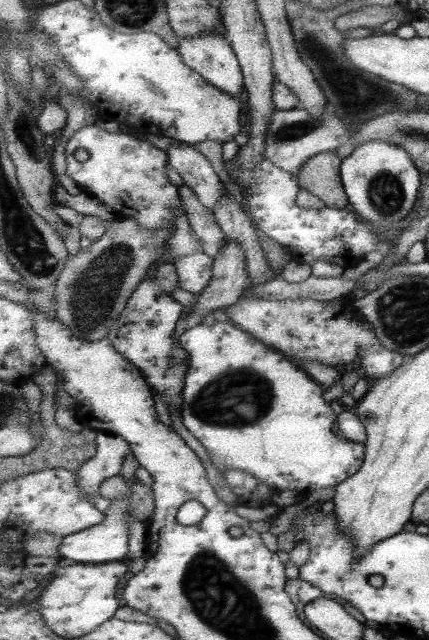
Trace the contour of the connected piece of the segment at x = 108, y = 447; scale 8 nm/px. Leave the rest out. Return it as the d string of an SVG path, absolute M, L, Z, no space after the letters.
M102 431L97 434L97 445L97 453L75 473L78 475L81 489L90 496L98 510L106 513L112 499L100 498L100 485L107 478L120 475L126 457L133 450L123 436Z

